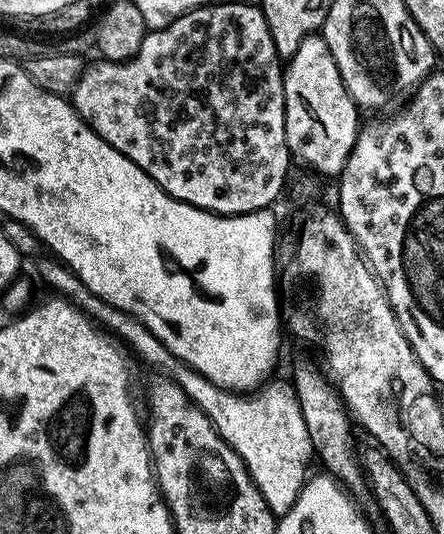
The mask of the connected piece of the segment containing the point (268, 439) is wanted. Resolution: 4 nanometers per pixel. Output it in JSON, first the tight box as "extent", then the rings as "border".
{"extent":[36,255,314,517],"border":[[[44,255],[36,263],[37,275],[52,288],[49,290],[53,294],[66,298],[74,307],[78,307],[87,317],[92,318],[101,330],[115,334],[137,358],[140,356],[154,368],[168,372],[165,374],[170,375],[180,390],[212,420],[218,435],[222,435],[225,443],[242,459],[262,499],[266,499],[273,517],[285,517],[294,507],[300,488],[306,484],[310,473],[308,460],[313,460],[314,457],[310,431],[306,431],[306,419],[302,419],[302,407],[296,398],[295,389],[264,387],[255,395],[245,395],[218,387],[198,375],[198,371],[194,371],[190,366],[179,364],[171,351],[160,342],[158,335],[154,335],[154,331],[150,331],[150,327],[143,325],[137,317],[132,317],[108,301],[103,301],[101,297],[95,297],[90,287],[86,287],[79,275],[73,273],[63,261]]]}

